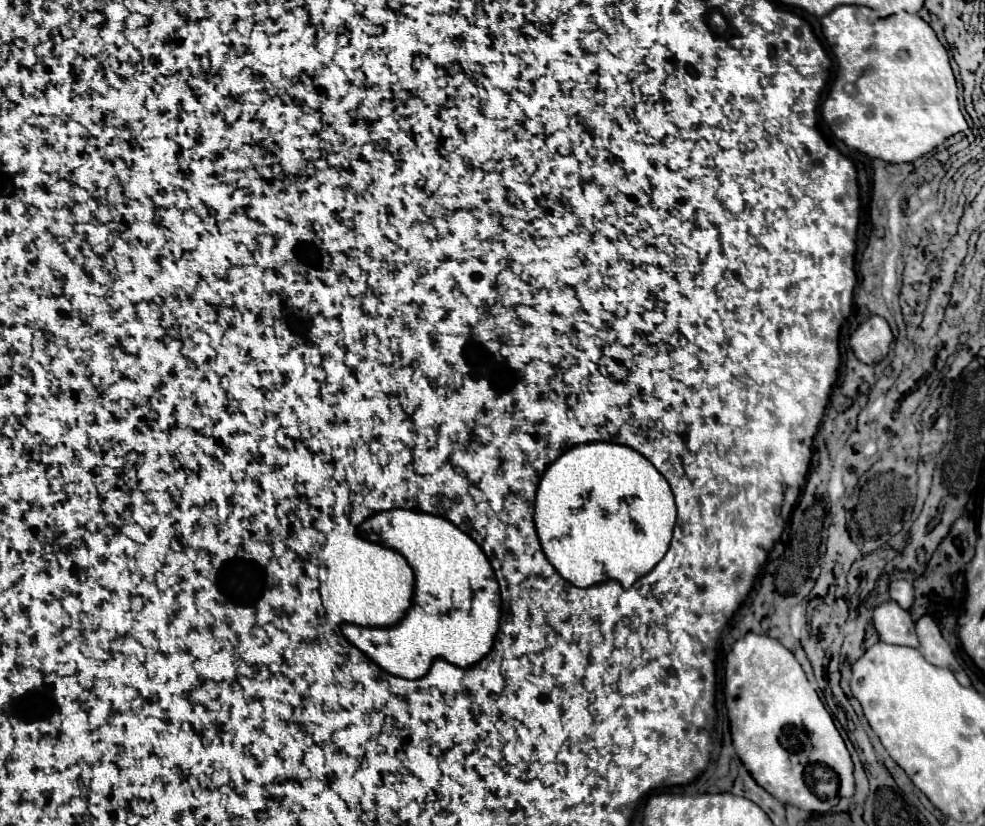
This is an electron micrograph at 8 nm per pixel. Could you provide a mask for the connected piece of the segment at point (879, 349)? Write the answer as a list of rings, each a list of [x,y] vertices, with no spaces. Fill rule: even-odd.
[[[872,315],[868,321],[864,321],[850,337],[850,345],[854,355],[868,365],[874,365],[878,361],[882,361],[888,355],[890,343],[892,343],[894,335],[890,331],[890,325],[878,317]]]

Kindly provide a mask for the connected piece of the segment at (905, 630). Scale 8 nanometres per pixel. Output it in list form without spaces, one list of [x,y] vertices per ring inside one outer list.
[[[894,601],[882,603],[874,609],[874,627],[880,635],[880,641],[884,643],[918,647],[918,637],[910,613],[898,607]]]

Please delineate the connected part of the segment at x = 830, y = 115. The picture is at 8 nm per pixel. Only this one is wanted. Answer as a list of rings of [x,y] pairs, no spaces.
[[[840,5],[822,17],[822,33],[838,61],[838,81],[822,103],[822,117],[832,127],[832,133],[848,147],[888,163],[910,163],[942,145],[948,137],[966,131],[968,123],[960,111],[948,51],[942,47],[932,27],[922,21],[918,13],[898,11],[894,14],[880,19],[868,7]]]

